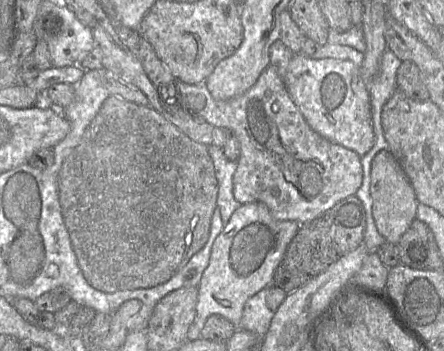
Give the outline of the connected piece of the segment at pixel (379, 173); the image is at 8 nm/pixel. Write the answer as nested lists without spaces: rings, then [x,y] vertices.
[[[389,150],[379,151],[372,160],[370,196],[372,214],[378,232],[386,242],[396,244],[416,219],[419,203],[408,177]]]

